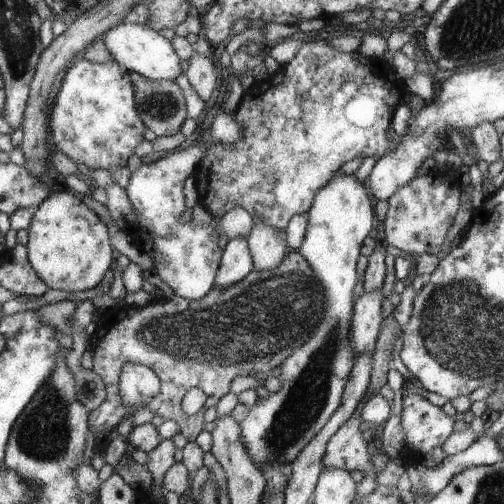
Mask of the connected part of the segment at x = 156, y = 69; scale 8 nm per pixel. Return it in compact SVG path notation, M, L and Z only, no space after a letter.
M122 22L109 28L102 34L102 44L108 48L112 58L128 72L136 72L153 81L176 80L182 74L182 62L174 52L170 40L162 37L158 31L143 24Z

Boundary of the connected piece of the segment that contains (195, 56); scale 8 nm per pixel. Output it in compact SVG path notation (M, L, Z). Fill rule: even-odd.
M195 51L188 59L188 68L185 72L192 88L198 92L200 98L207 101L212 92L218 86L218 78L216 77L216 70L212 56L206 56Z

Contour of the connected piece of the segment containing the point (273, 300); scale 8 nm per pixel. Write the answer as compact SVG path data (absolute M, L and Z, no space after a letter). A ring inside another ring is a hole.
M292 251L287 252L276 268L265 271L252 269L238 284L228 288L215 286L204 299L188 300L175 296L170 299L150 300L143 304L130 303L119 308L103 309L98 319L98 329L90 341L93 352L92 369L104 381L107 396L104 402L92 411L88 426L95 430L95 436L102 431L115 433L115 426L122 416L128 416L126 410L120 408L120 368L123 370L127 364L134 363L151 368L160 379L159 393L148 402L151 411L165 420L174 420L188 441L196 441L196 436L202 432L204 411L216 406L230 392L232 381L239 376L252 376L258 372L268 374L272 368L282 366L284 360L310 338L308 334L314 332L314 328L324 316L324 306L326 296L320 286L320 280L316 278L316 272L302 254ZM192 388L200 388L207 397L204 409L188 416L182 410L182 398Z

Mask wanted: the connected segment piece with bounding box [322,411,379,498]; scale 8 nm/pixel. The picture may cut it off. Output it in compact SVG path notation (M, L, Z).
M362 411L354 412L346 424L328 440L324 454L324 468L344 468L348 471L362 471L364 478L356 487L356 498L372 494L376 483L376 470L372 468L371 449L363 431Z

